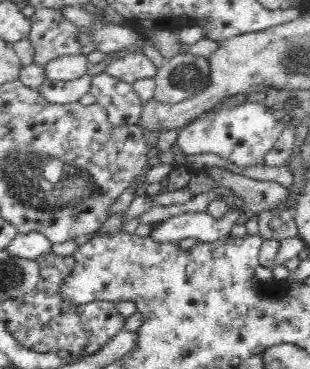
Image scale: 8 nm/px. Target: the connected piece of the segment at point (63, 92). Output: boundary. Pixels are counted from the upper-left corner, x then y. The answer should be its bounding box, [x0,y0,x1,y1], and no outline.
[38,65,102,105]

